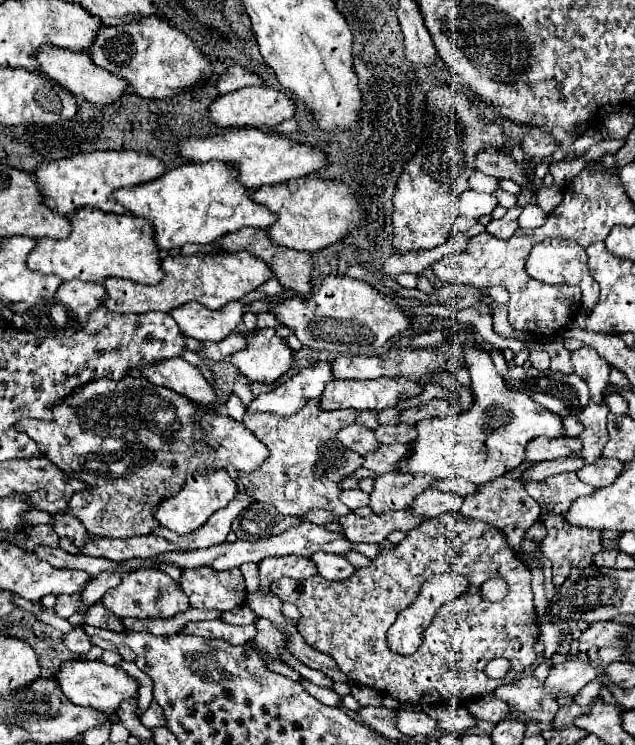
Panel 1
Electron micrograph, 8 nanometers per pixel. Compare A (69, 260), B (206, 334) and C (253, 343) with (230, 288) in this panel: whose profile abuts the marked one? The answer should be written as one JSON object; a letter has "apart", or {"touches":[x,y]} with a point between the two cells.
{"A":{"touches":[139,282]},"B":{"touches":[204,304]},"C":"apart"}

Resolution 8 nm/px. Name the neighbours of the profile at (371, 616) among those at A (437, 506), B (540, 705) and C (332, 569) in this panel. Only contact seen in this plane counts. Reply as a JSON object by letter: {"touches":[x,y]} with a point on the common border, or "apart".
{"A":{"touches":[440,514]},"B":{"touches":[507,684]},"C":{"touches":[336,579]}}

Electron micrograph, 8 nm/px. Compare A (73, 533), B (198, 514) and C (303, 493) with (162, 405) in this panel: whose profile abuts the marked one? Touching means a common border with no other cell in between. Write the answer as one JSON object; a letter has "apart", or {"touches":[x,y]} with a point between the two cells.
{"A":{"touches":[80,522]},"B":{"touches":[179,490]},"C":{"touches":[260,442]}}

